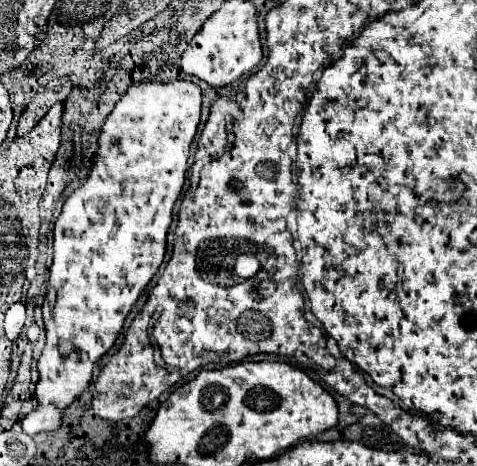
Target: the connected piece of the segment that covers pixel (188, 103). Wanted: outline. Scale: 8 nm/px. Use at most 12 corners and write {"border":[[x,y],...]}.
{"border":[[194,82],[136,84],[54,228],[34,436],[166,254]]}

